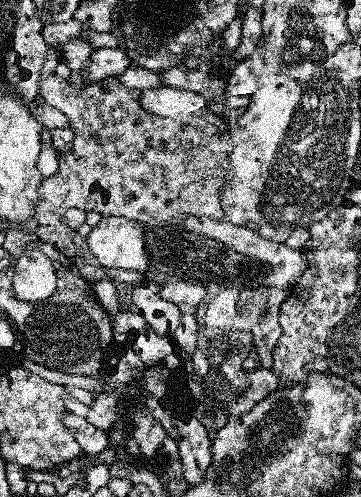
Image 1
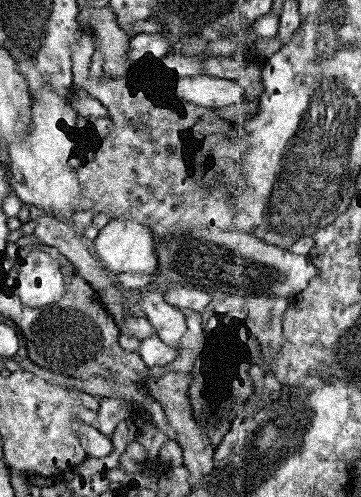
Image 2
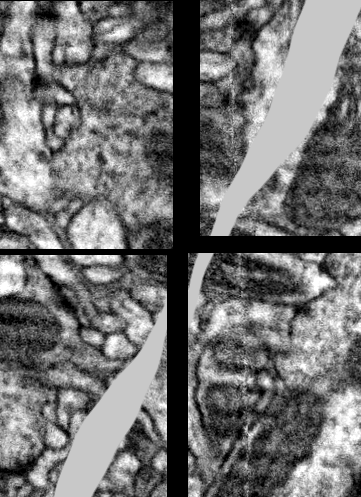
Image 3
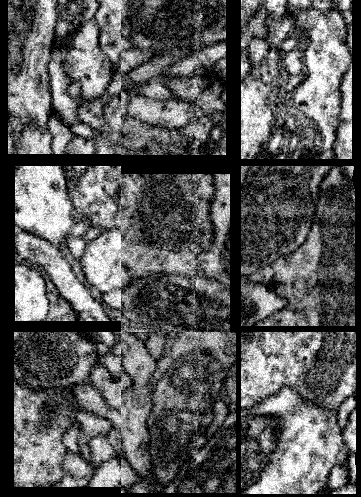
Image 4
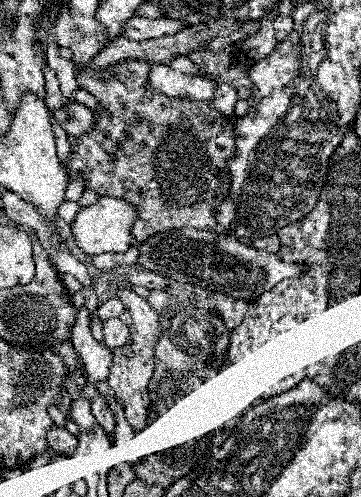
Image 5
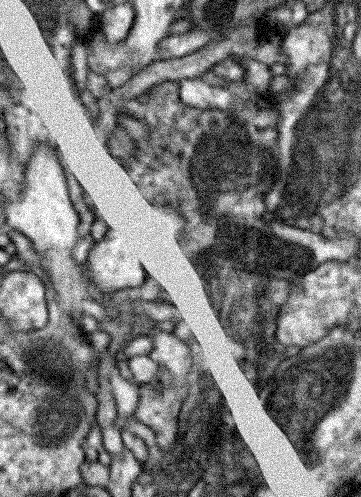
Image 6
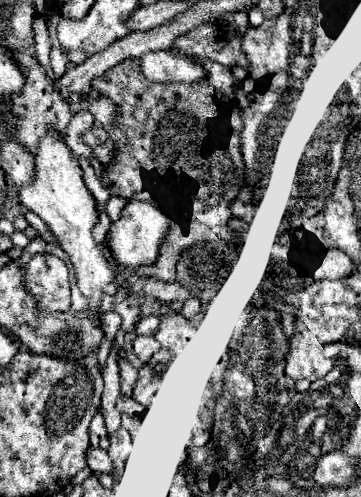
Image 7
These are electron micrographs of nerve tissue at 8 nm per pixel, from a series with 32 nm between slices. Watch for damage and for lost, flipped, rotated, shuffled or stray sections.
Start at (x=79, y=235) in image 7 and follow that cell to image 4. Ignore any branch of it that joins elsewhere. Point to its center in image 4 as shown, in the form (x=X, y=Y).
(x=33, y=197)

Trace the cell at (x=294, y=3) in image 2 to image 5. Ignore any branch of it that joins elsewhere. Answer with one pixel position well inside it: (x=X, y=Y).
(x=283, y=25)

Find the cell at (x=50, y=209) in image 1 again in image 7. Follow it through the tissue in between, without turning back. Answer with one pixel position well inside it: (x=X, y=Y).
(x=181, y=144)

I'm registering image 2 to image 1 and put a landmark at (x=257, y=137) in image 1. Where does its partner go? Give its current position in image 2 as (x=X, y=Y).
(x=264, y=144)

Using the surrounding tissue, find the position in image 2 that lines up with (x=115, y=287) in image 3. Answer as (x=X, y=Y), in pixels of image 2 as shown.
(x=149, y=291)

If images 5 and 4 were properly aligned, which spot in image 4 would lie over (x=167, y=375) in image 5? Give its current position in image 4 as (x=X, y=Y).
(x=166, y=413)

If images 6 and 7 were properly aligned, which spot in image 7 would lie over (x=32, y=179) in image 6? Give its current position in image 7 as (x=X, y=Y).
(x=40, y=160)

